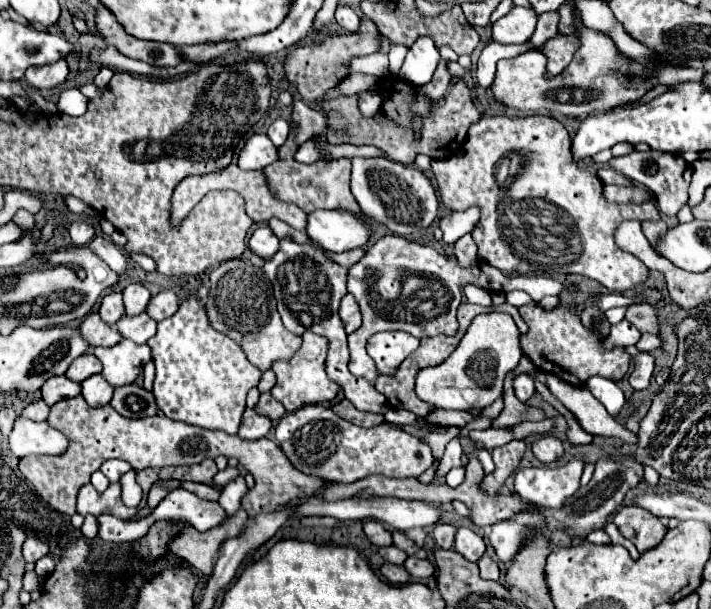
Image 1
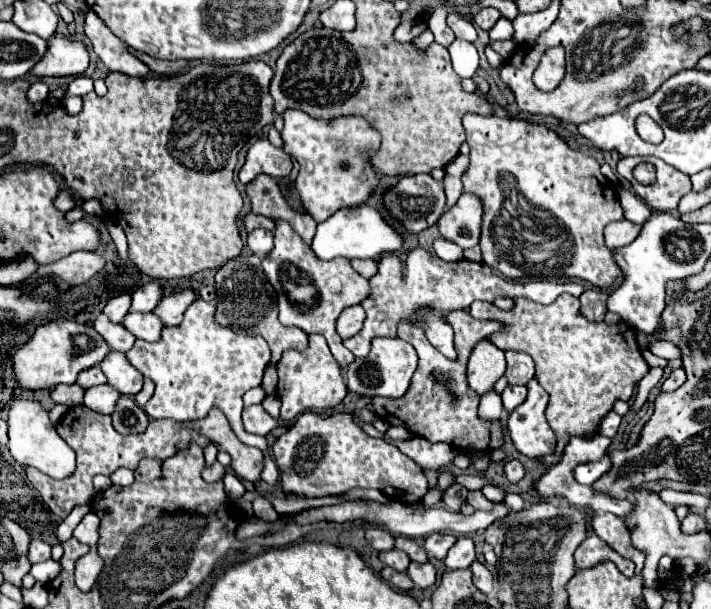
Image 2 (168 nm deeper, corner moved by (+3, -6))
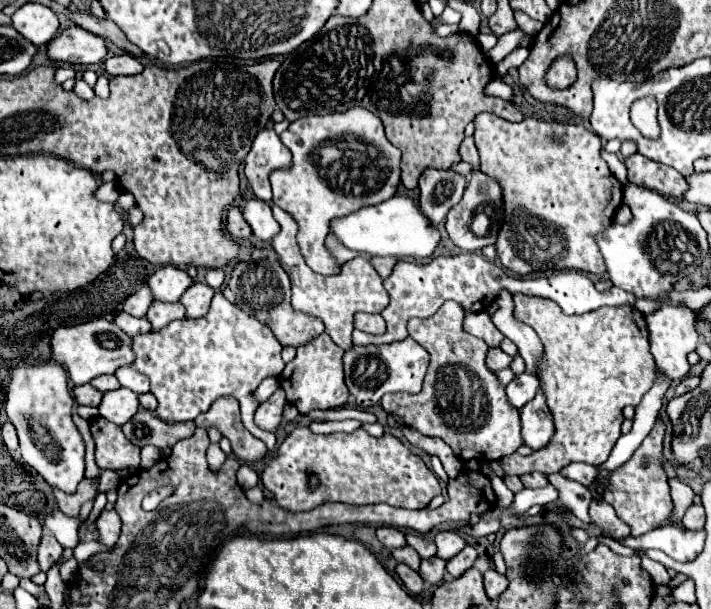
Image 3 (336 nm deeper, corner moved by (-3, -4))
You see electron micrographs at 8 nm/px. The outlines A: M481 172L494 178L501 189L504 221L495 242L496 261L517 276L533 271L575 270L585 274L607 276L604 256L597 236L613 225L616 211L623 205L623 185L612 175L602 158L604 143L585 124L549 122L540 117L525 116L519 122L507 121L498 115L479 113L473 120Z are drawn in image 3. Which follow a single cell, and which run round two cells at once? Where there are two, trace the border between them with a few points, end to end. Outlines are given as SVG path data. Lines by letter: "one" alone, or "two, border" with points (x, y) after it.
A: one

